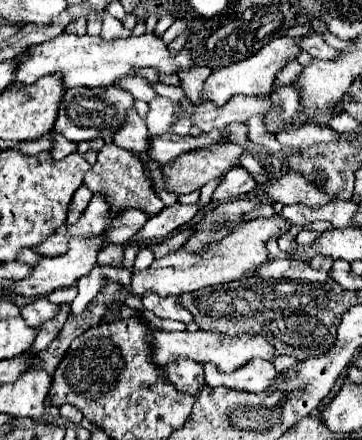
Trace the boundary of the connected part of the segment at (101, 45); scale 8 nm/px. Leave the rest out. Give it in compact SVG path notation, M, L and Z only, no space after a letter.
M62 34L50 42L36 44L28 48L28 58L16 70L16 84L32 84L40 76L60 74L66 88L74 86L116 86L116 82L124 76L130 76L134 70L154 68L158 74L178 74L190 70L194 66L194 58L190 48L184 46L178 52L170 52L166 42L156 34L140 34L130 38L114 38L104 40L102 36L78 36L78 34Z

